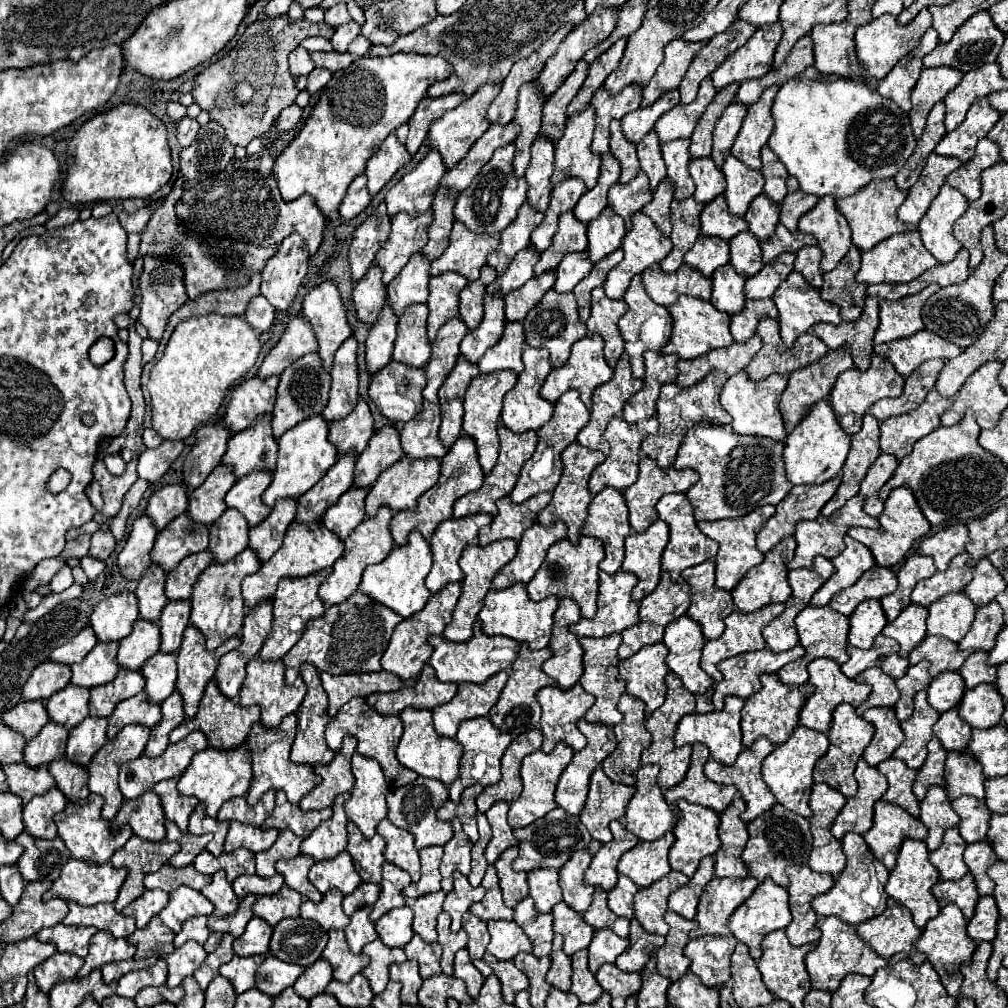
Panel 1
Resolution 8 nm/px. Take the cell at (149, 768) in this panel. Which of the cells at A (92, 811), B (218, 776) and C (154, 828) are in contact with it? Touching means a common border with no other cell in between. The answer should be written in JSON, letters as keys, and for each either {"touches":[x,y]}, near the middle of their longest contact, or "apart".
{"A":"apart","B":{"touches":[190,761]},"C":{"touches":[139,795]}}

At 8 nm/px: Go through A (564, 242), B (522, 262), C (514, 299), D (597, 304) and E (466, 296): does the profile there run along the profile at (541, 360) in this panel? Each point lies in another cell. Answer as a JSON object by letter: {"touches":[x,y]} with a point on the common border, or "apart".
{"A":"apart","B":"apart","C":"apart","D":"apart","E":"apart"}

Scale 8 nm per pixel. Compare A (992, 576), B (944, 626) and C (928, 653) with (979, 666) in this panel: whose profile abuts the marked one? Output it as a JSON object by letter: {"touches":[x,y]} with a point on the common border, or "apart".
{"A":"apart","B":"apart","C":{"touches":[965,661]}}

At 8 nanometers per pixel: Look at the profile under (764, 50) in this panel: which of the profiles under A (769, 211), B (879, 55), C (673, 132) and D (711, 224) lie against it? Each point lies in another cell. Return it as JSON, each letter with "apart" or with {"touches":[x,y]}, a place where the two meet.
{"A":"apart","B":"apart","C":{"touches":[712,84]},"D":"apart"}

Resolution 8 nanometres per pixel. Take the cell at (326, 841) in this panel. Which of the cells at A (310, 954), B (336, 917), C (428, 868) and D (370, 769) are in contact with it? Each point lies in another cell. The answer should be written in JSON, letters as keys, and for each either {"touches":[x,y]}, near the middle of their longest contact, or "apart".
{"A":"apart","B":"apart","C":"apart","D":{"touches":[343,807]}}

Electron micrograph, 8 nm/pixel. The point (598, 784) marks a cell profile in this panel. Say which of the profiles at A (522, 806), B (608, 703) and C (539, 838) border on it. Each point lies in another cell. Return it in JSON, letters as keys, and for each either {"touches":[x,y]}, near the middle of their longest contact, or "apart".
{"A":"apart","B":"apart","C":{"touches":[585,827]}}

